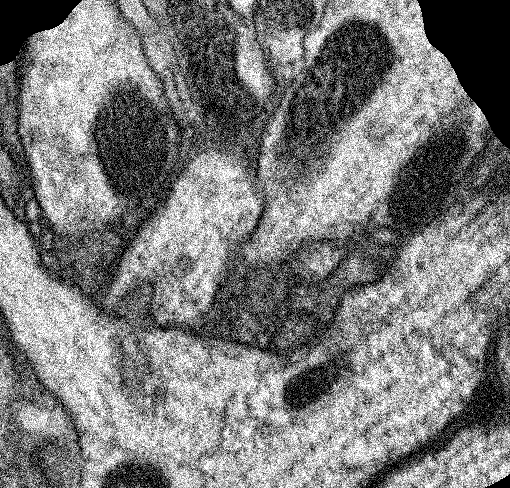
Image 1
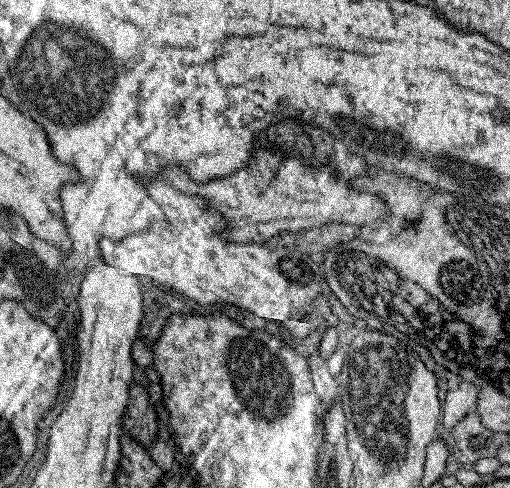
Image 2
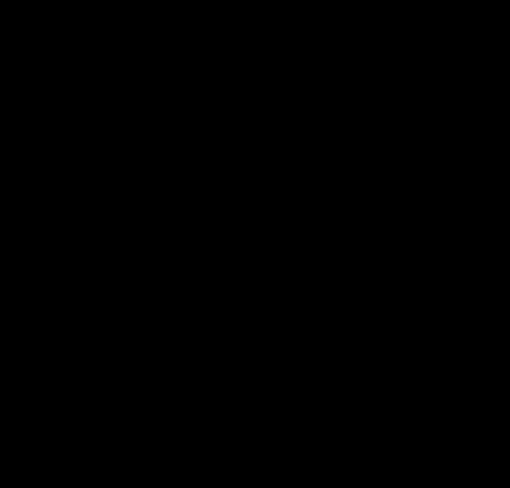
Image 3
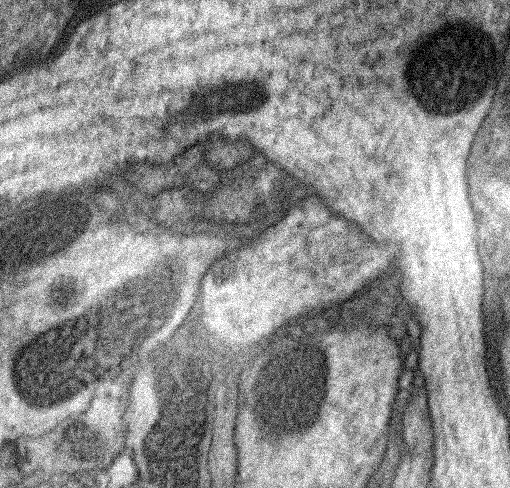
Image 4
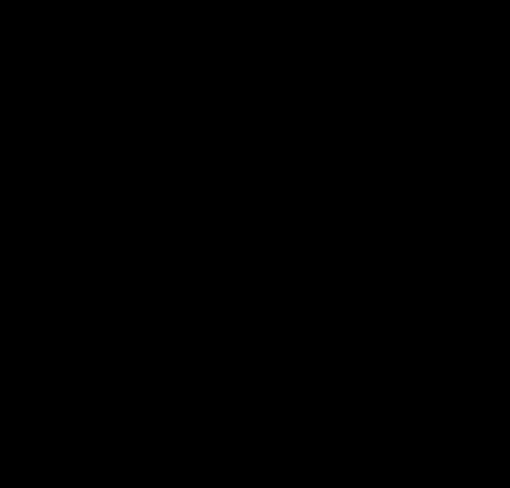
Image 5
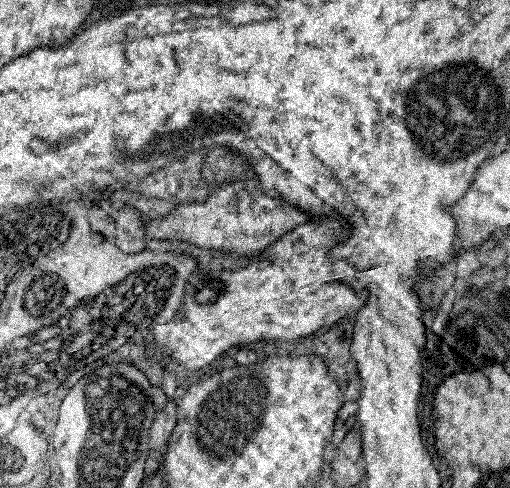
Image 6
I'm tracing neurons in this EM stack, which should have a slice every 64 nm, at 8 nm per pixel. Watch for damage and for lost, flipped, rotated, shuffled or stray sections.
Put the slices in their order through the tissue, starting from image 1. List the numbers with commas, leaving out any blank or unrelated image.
1, 4, 6, 2

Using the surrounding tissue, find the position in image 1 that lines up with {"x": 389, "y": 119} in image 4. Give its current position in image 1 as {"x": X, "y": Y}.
{"x": 165, "y": 434}

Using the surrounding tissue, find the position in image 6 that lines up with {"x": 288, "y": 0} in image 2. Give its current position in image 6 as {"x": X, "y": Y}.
{"x": 236, "y": 21}

